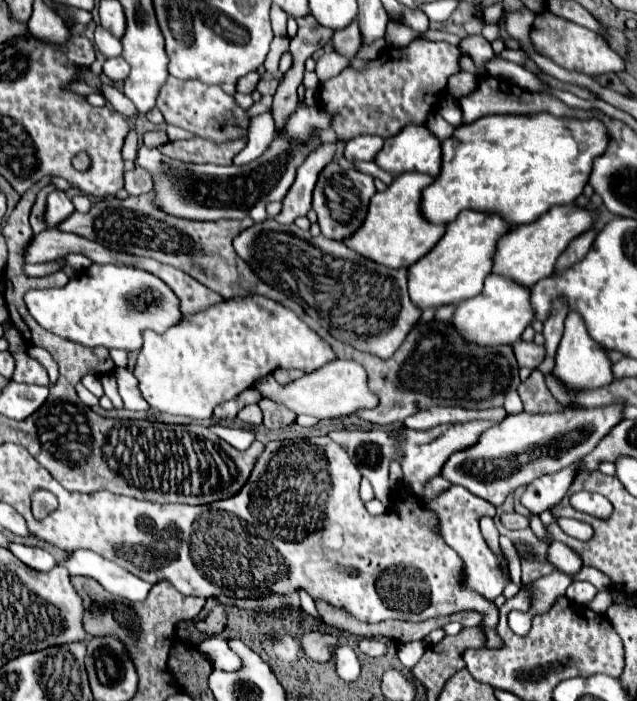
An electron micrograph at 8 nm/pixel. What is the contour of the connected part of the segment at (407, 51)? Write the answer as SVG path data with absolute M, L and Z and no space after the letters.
M413 40L405 48L385 48L363 72L355 72L351 68L343 70L335 78L321 84L321 106L329 110L333 118L333 130L341 140L349 140L359 134L377 134L381 138L389 138L399 134L409 124L423 124L427 114L435 110L439 94L447 86L447 78L459 72L459 48L447 42L427 42L427 40Z

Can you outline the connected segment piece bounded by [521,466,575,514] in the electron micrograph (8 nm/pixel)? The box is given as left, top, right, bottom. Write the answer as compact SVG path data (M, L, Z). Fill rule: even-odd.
M569 466L555 474L547 474L533 480L523 494L521 504L527 506L531 514L541 514L543 510L549 510L565 496L569 484L573 482L573 476L575 476L575 466Z

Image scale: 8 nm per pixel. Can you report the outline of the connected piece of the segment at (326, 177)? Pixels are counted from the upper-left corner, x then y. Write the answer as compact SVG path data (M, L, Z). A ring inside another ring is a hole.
M331 162L321 170L317 186L313 190L313 210L317 212L321 234L325 238L343 240L351 236L363 222L369 206L369 198L375 194L375 184L369 174L363 174L359 170L345 170L339 164Z

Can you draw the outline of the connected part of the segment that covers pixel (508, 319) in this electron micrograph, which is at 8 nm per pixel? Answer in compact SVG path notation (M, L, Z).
M489 274L485 278L481 294L459 302L451 318L453 326L457 326L457 332L463 338L469 338L469 342L477 342L479 346L503 346L517 342L521 340L521 334L531 320L533 308L529 302L529 288L513 284L509 278L501 278L497 274Z

